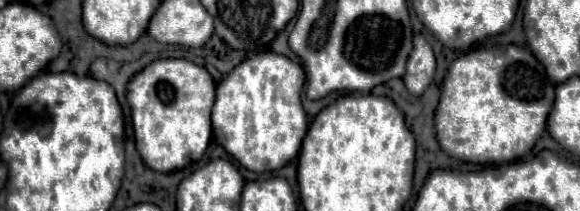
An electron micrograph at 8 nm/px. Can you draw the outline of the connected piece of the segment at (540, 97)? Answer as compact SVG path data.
M514 44L472 50L448 68L436 108L436 136L452 158L476 164L514 162L534 148L552 104L554 84L530 50Z

